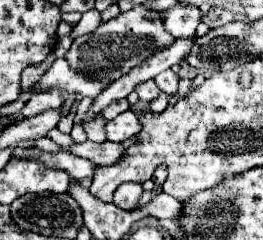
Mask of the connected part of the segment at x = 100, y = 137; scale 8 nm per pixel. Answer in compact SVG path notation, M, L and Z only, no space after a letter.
M97 115L93 121L83 123L83 129L85 129L85 133L87 133L87 137L89 137L91 141L103 143L103 141L107 141L107 135L105 135L105 131L103 131L105 123L107 123L107 121L105 121L101 115Z

